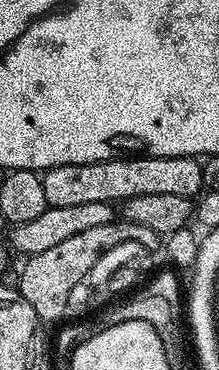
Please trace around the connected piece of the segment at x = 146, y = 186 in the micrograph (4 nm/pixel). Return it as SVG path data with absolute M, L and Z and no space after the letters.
M119 156L111 158L108 162L93 162L92 164L68 164L67 166L54 166L42 174L44 184L44 200L47 206L56 208L69 208L72 204L96 204L108 202L121 204L127 198L136 196L184 196L193 199L198 189L203 189L203 163L197 157L184 156Z

